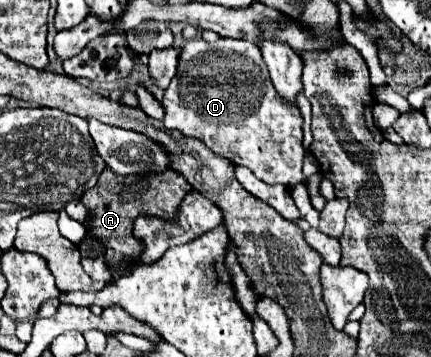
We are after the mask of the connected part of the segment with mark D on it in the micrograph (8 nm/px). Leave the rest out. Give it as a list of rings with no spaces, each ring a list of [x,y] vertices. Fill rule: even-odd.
[[[200,39],[184,43],[180,47],[180,59],[178,73],[162,99],[166,109],[166,129],[178,129],[186,137],[204,141],[206,147],[216,155],[226,157],[234,165],[246,165],[258,179],[266,183],[282,183],[286,187],[302,183],[302,159],[306,155],[302,147],[304,117],[296,103],[286,103],[272,87],[266,65],[262,65],[260,49],[252,41],[222,39],[220,43],[212,45]]]

